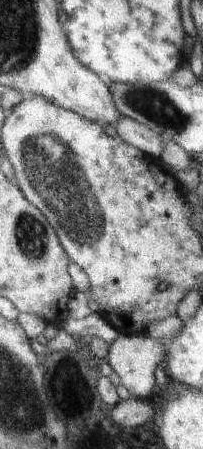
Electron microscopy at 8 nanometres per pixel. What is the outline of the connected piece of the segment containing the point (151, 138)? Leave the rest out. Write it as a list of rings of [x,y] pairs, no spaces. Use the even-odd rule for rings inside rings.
[[[119,116],[115,127],[118,136],[129,145],[153,158],[159,158],[164,146],[162,137],[143,124],[133,121],[133,118]]]

